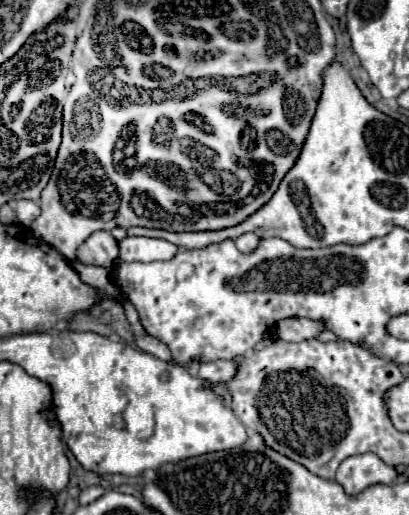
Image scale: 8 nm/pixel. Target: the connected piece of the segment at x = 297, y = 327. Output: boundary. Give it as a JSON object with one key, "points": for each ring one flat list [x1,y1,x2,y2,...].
{"points":[[286,318,276,324,274,336,286,342,302,342,308,338,316,338,324,330,322,322,310,318]]}

